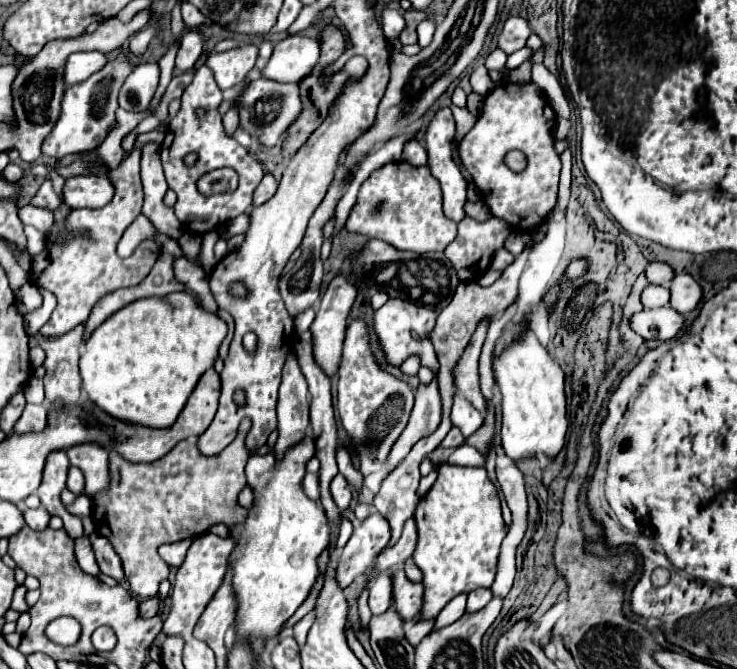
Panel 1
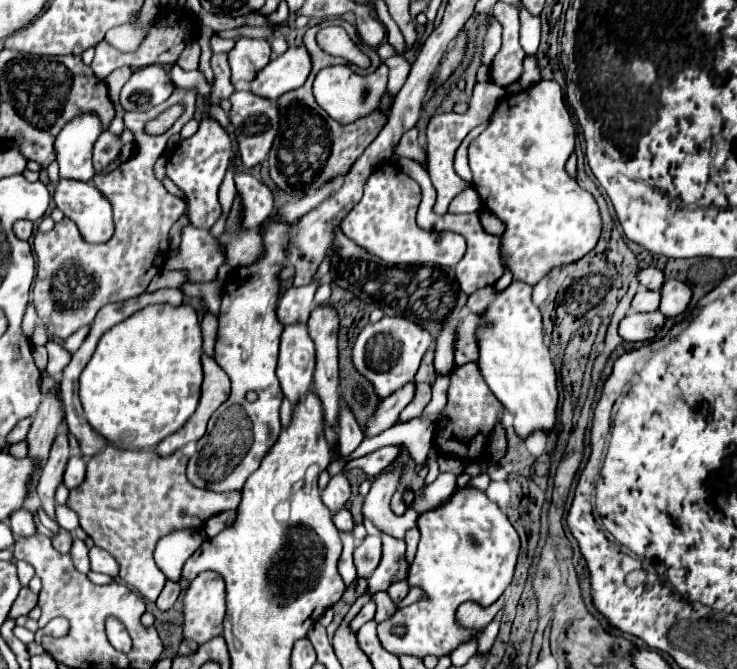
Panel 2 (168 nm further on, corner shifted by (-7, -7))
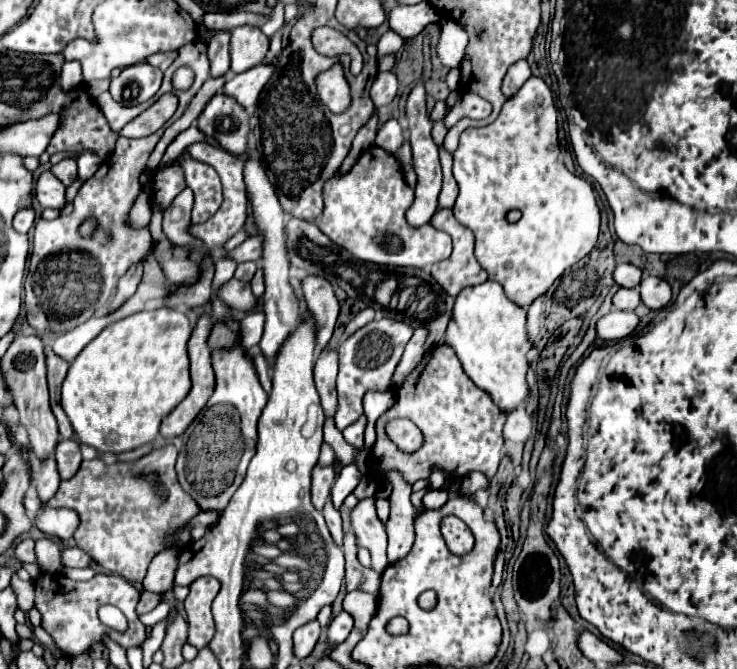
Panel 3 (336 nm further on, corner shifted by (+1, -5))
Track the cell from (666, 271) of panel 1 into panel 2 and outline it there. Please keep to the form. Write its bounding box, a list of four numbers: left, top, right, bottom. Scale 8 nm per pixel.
[638,267,664,291]

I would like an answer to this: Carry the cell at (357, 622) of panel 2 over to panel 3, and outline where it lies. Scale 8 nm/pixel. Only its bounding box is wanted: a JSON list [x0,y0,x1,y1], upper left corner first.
[328,611,352,643]

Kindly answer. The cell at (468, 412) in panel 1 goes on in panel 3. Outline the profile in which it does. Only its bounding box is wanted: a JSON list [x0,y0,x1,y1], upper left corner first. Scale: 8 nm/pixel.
[336,319,414,431]

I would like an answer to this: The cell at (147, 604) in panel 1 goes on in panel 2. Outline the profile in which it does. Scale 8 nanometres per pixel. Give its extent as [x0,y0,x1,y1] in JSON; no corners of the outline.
[156,579,180,611]

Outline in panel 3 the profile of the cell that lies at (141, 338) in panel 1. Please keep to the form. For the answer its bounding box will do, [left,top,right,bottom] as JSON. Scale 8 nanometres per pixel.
[62,307,192,453]

